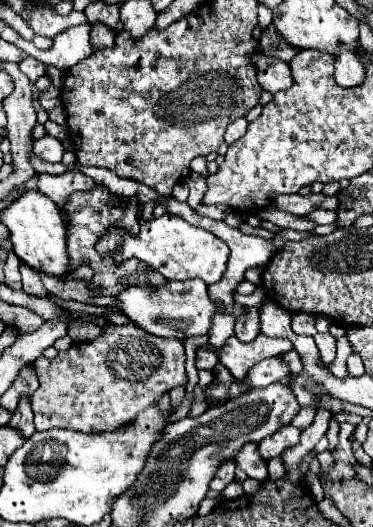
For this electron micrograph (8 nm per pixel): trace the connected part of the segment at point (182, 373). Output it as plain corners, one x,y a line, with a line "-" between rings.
109,325
89,343
73,343
55,359
35,361
39,389
31,397
35,429
53,427
95,433
115,431
155,405
167,391
187,385
185,349
179,339
163,339
137,325

